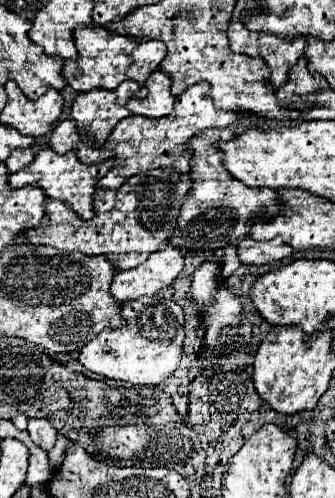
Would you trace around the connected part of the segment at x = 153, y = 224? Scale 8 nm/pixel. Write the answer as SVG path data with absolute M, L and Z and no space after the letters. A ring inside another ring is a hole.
M154 169L152 173L138 173L130 177L120 189L98 189L94 193L94 217L92 221L84 221L76 217L76 213L68 211L64 201L48 199L48 211L38 229L28 229L28 241L32 245L50 245L62 251L80 251L84 255L102 255L116 269L132 269L148 259L150 253L156 253L168 245L168 237L172 237L176 227L178 209L188 197L188 189L192 187L192 179L188 173L178 173L176 169Z

